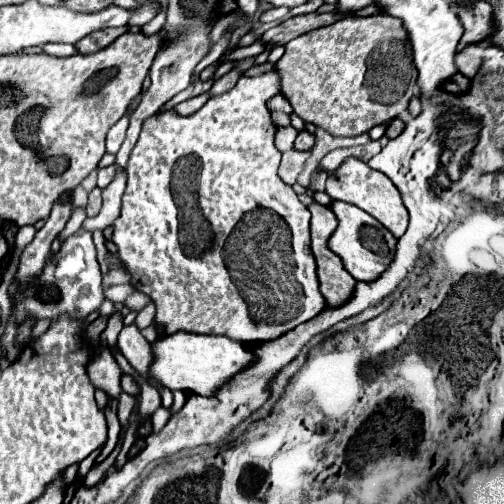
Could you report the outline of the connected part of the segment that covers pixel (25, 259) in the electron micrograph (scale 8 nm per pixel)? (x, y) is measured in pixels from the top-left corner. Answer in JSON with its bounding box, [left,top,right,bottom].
[16,204,72,280]

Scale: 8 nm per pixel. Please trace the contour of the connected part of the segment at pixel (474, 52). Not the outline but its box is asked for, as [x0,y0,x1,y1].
[456,42,486,78]

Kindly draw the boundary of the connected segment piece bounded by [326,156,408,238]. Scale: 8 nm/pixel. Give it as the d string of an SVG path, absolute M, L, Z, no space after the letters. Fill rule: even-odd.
M346 158L338 170L330 172L328 180L326 180L326 194L334 200L342 200L348 204L354 204L358 208L362 208L364 212L372 214L380 224L384 224L396 238L400 238L406 232L408 226L408 212L402 204L400 192L396 190L396 186L392 184L392 180L388 176L384 176L378 170L372 170L368 164L364 164L360 158Z

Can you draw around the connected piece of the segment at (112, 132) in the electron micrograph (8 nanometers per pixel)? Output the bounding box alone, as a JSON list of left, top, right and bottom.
[106,98,140,154]

